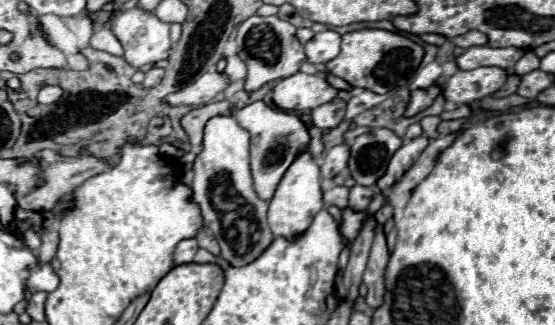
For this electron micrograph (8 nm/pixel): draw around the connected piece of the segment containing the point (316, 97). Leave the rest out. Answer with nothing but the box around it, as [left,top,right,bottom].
[273,73,337,111]

